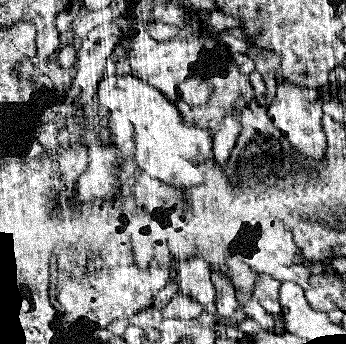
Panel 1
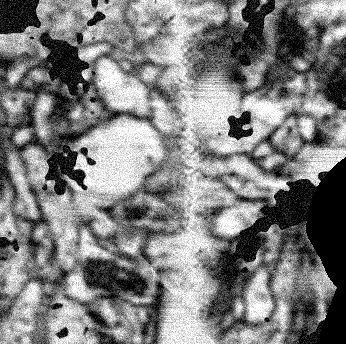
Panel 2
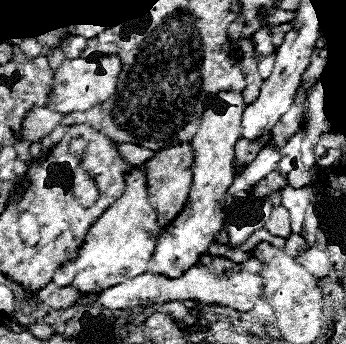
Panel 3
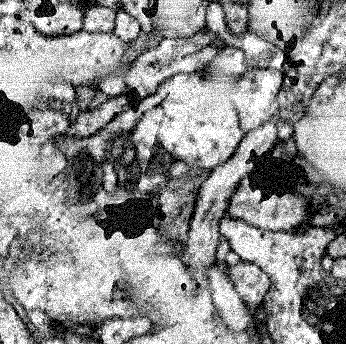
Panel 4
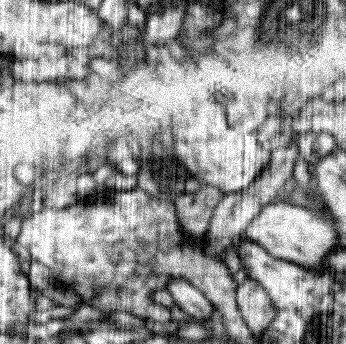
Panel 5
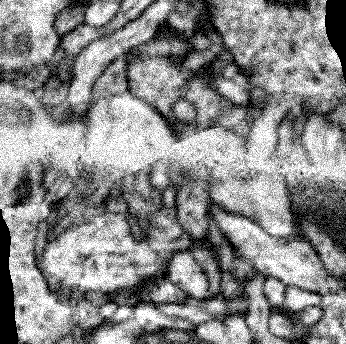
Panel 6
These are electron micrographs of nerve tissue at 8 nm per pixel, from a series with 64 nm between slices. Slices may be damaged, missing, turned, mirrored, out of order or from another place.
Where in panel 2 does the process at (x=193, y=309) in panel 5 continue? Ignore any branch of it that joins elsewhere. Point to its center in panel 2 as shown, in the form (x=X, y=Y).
(x=229, y=222)

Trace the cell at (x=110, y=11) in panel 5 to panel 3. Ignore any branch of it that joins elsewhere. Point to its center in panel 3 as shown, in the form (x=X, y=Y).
(x=4, y=301)

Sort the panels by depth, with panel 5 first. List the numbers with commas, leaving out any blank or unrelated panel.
5, 4, 2, 6, 1, 3

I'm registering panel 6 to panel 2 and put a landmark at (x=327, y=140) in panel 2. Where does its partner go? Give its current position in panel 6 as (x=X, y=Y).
(x=302, y=340)

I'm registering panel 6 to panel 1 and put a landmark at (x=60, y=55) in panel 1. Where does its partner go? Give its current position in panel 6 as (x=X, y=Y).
(x=54, y=62)

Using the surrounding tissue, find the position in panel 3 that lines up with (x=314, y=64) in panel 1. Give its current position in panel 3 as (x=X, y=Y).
(x=36, y=75)

